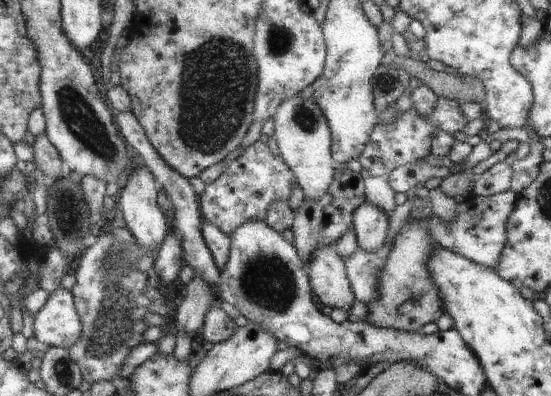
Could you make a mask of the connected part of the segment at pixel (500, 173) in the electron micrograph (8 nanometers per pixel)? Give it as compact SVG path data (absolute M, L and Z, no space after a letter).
M501 161L489 167L485 172L476 175L473 192L482 197L504 193L512 188L513 165Z

